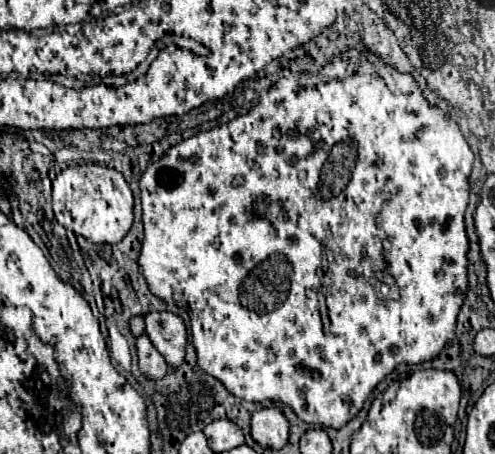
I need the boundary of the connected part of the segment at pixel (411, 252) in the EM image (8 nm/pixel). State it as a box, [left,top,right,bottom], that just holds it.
[140,46,474,428]

